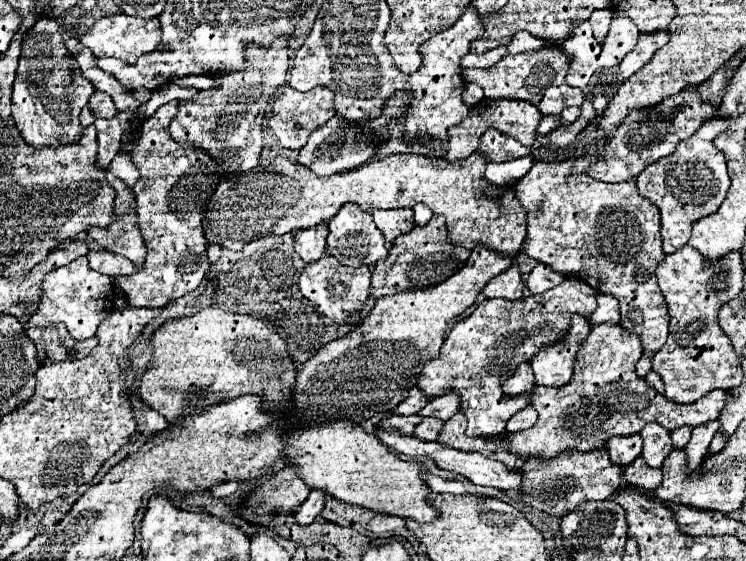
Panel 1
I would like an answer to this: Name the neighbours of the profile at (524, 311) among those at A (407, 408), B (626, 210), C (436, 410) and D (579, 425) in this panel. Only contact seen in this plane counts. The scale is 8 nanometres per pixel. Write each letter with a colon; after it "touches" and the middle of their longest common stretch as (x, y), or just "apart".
A: touches (423, 391)
B: touches (582, 281)
C: touches (447, 393)
D: touches (510, 375)

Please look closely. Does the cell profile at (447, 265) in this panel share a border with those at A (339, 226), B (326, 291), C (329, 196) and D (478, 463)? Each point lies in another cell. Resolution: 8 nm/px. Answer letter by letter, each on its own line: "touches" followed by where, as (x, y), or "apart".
A: touches (382, 259)
B: touches (370, 282)
C: touches (445, 224)
D: apart

